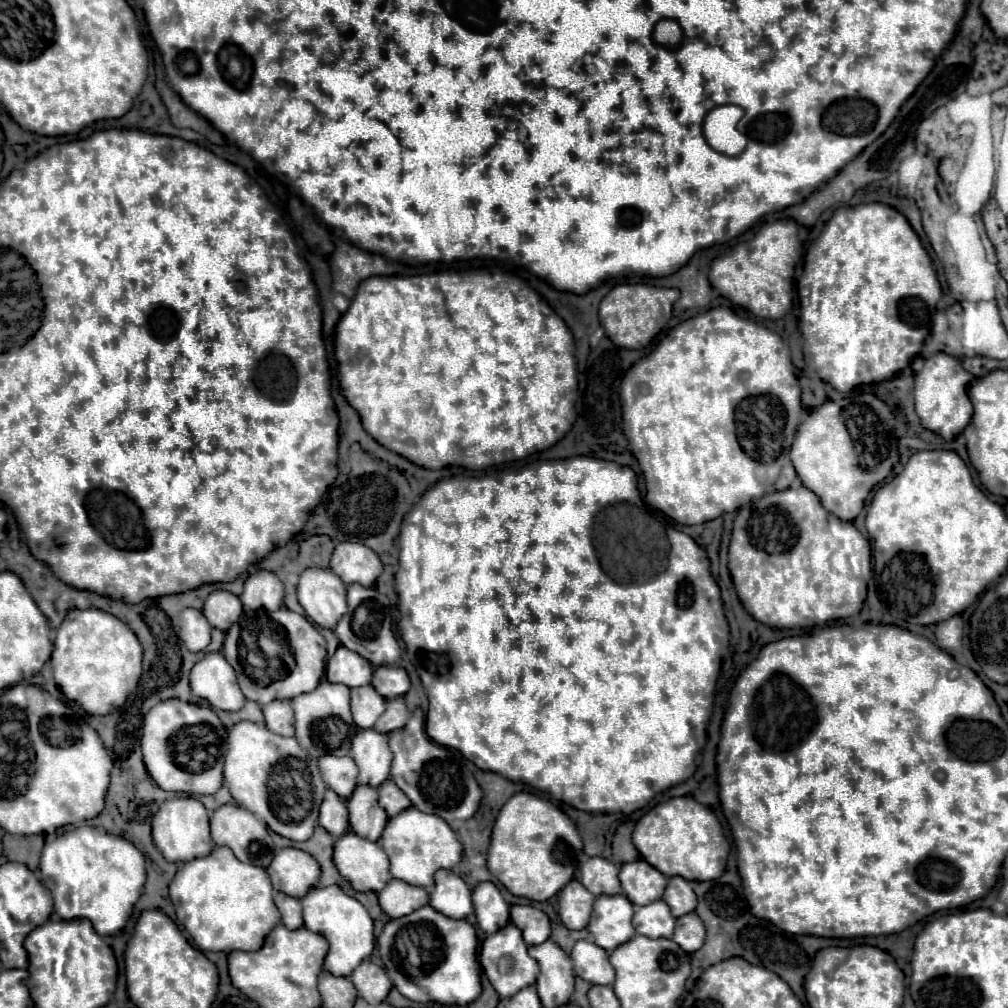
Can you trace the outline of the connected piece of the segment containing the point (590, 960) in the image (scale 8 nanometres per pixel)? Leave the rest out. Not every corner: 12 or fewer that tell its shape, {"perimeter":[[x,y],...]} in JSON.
{"perimeter":[[578,940],[570,952],[574,974],[612,984],[608,952]]}

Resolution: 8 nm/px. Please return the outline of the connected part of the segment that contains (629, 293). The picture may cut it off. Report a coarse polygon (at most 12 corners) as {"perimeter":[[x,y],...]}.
{"perimeter":[[614,286],[598,316],[620,348],[644,348],[672,314],[678,288]]}

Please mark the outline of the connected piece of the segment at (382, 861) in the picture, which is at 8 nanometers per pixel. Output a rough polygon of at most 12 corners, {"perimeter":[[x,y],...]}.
{"perimeter":[[346,832],[332,860],[358,892],[390,882],[388,856],[370,840]]}

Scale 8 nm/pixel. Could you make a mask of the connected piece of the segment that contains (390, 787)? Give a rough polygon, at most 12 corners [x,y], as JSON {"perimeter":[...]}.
{"perimeter":[[380,784],[380,806],[388,816],[396,816],[410,806],[408,796],[392,784]]}

